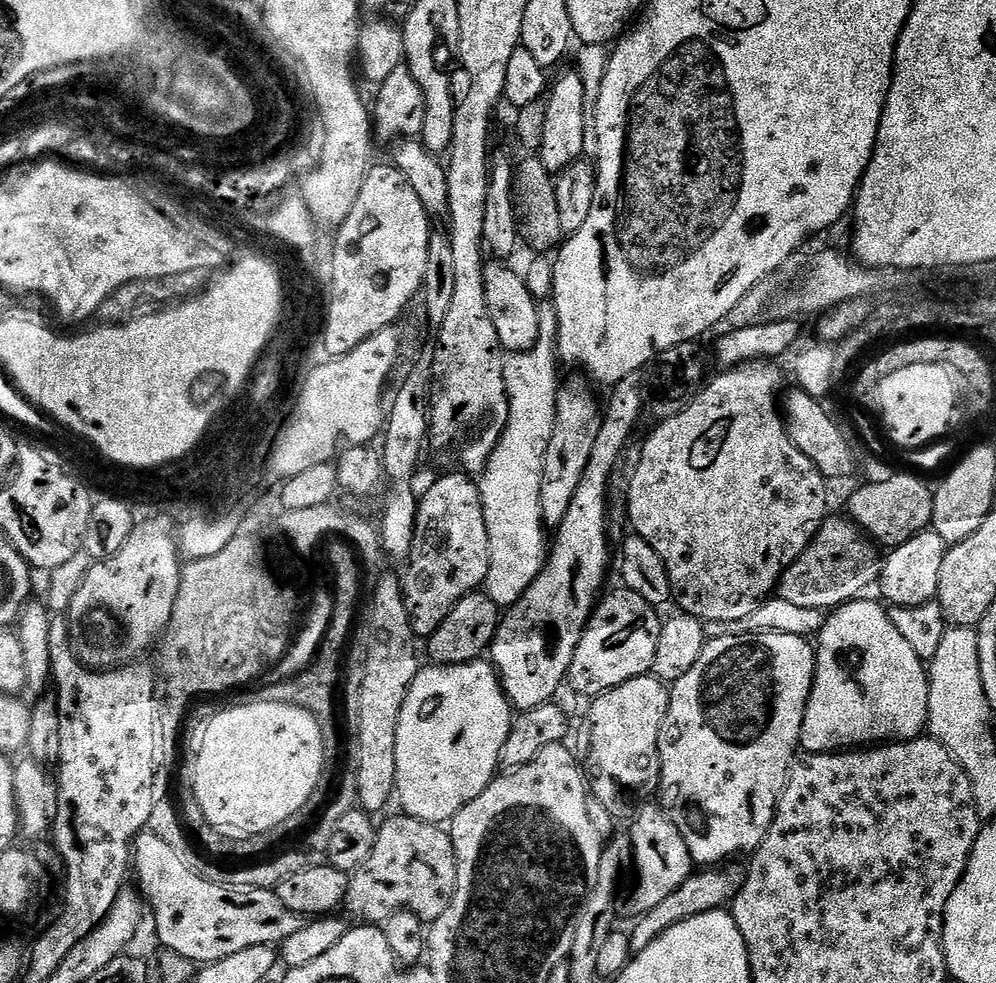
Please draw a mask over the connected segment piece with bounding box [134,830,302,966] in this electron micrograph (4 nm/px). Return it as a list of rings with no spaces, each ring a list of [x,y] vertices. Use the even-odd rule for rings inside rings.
[[[143,831],[136,837],[136,843],[134,845],[134,880],[138,885],[138,890],[144,895],[147,907],[150,909],[150,916],[156,919],[156,936],[160,939],[160,944],[171,955],[181,956],[187,960],[191,960],[193,965],[207,966],[218,962],[222,958],[230,958],[230,954],[238,954],[238,950],[250,950],[250,946],[262,946],[263,944],[271,944],[273,946],[279,946],[284,943],[286,938],[290,938],[290,934],[298,934],[300,925],[302,923],[302,917],[300,913],[290,910],[282,902],[282,898],[271,888],[229,888],[227,884],[215,884],[208,880],[207,875],[195,872],[190,865],[184,861],[185,857],[178,850],[172,849],[170,846],[166,846],[166,842],[162,842],[162,838],[158,838],[150,831]]]

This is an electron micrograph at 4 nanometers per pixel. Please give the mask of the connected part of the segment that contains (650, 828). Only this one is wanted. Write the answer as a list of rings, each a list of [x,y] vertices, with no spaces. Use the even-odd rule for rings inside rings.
[[[652,807],[641,808],[630,824],[636,889],[632,892],[632,901],[629,902],[628,908],[636,918],[654,910],[654,906],[661,904],[665,898],[670,898],[670,894],[674,894],[674,890],[678,890],[682,882],[690,879],[694,871],[692,855],[678,826],[663,807]]]

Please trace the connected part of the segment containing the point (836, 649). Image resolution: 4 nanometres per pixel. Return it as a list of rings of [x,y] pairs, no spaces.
[[[868,598],[849,600],[847,604],[831,609],[819,630],[815,645],[816,677],[800,731],[800,748],[805,753],[856,750],[881,742],[919,740],[925,735],[930,710],[930,686],[925,661],[920,660],[910,647],[910,642],[902,638],[889,609],[883,603],[875,604],[864,599]]]

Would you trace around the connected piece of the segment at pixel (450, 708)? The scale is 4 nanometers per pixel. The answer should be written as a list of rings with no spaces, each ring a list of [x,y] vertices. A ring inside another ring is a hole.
[[[487,659],[471,660],[465,664],[438,664],[421,667],[406,694],[406,702],[402,706],[402,718],[398,718],[398,762],[396,763],[395,795],[398,797],[398,804],[400,800],[401,806],[404,807],[401,809],[407,815],[424,820],[428,824],[443,825],[445,822],[451,821],[453,816],[459,814],[471,800],[478,798],[478,794],[482,794],[482,790],[486,790],[489,784],[496,779],[498,769],[501,767],[503,747],[506,746],[507,738],[510,737],[513,721],[513,706],[508,700],[508,695],[504,693],[504,687],[500,685],[500,675],[496,673],[495,668]]]

